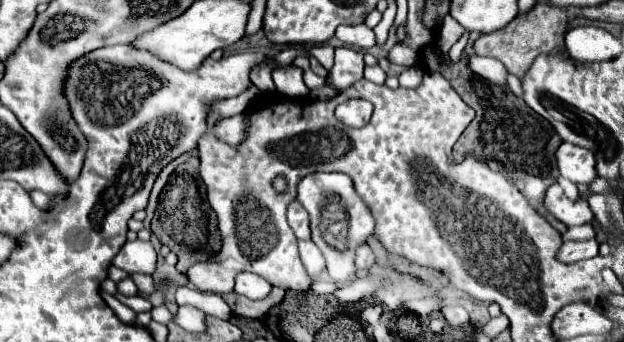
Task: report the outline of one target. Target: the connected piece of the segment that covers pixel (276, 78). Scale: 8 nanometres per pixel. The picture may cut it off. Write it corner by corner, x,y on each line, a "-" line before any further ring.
289,65
272,71
272,79
278,92
291,97
306,97
309,89
303,82
303,71

